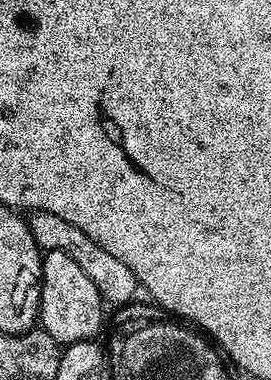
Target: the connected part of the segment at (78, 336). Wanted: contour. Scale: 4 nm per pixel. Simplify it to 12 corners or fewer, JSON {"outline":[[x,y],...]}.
{"outline":[[60,250],[42,257],[40,326],[59,346],[95,339],[104,301]]}

